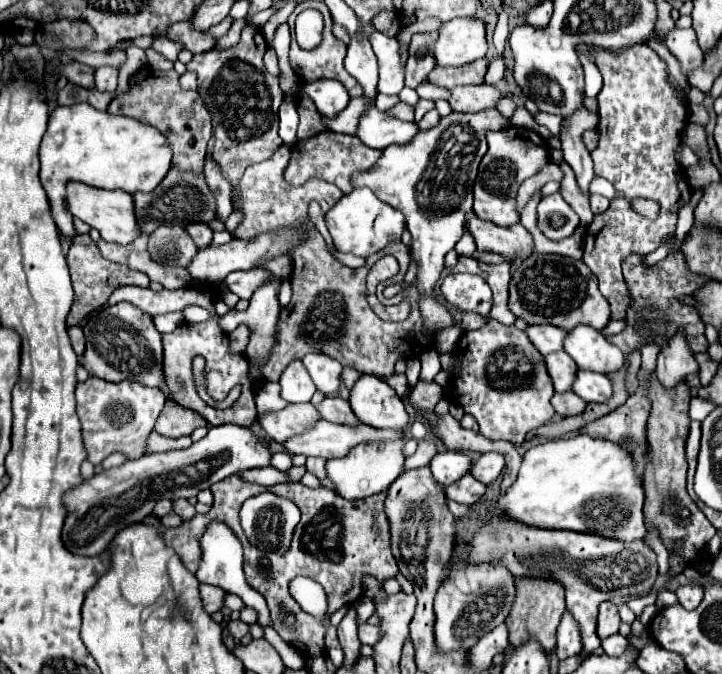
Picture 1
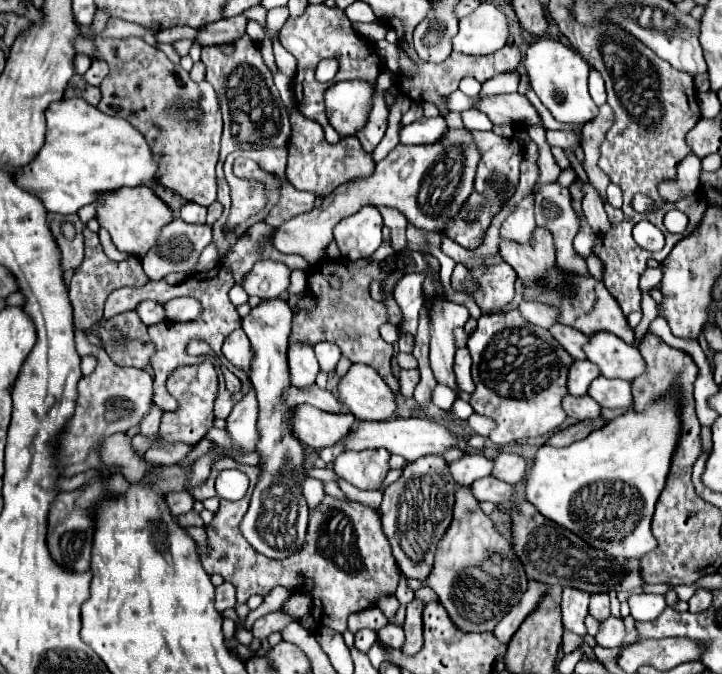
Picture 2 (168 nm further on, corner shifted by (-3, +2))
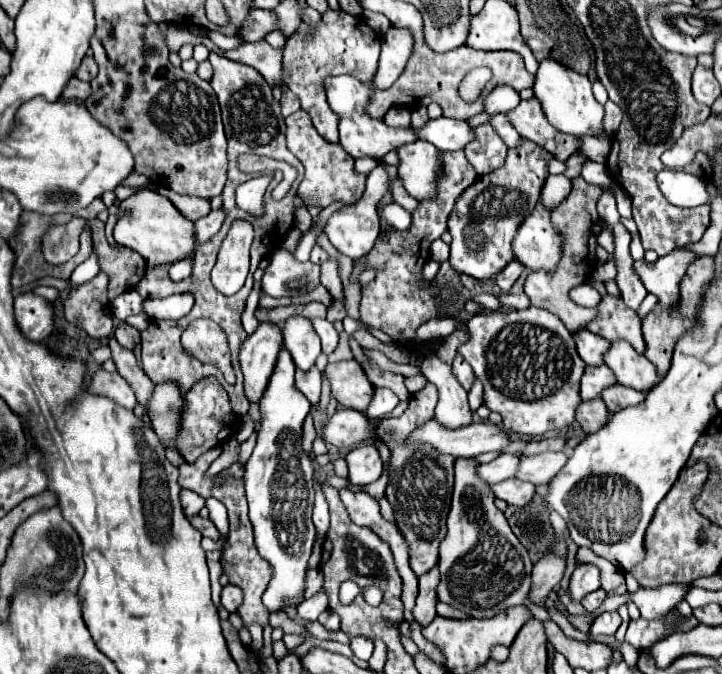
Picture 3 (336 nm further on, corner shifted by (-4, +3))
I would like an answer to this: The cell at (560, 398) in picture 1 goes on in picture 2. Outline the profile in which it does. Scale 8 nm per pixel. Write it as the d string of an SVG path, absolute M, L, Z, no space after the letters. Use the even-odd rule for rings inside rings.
M566 395L562 401L562 407L564 407L566 415L572 417L574 421L596 419L596 417L600 417L600 409L602 409L590 395L584 395L584 397Z

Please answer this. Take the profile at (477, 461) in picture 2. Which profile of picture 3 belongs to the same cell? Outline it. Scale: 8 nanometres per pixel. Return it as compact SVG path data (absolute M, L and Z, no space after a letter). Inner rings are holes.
M501 454L493 462L489 462L489 464L479 464L477 466L477 474L487 484L495 484L495 482L501 482L501 480L513 478L515 470L517 470L517 462L519 462L517 456Z

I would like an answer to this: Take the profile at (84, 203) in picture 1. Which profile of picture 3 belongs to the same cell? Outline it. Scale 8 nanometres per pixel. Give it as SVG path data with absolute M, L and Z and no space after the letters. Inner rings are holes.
M143 188L119 204L115 242L119 246L139 252L145 258L147 266L161 266L189 258L189 254L195 252L195 230L193 222L183 218L169 198L149 188Z

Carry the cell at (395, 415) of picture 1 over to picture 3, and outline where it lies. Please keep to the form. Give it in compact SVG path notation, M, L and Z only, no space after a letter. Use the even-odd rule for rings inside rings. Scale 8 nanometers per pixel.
M357 360L327 364L325 374L331 382L331 394L343 408L365 412L373 400L373 384Z

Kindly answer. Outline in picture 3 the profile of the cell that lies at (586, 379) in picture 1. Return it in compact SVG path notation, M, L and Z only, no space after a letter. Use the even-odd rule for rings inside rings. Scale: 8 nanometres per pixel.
M613 384L613 386L607 386L603 392L601 392L601 398L607 406L607 410L611 414L627 408L627 406L637 406L645 400L645 394L639 392L639 390L633 390L629 386L623 386L623 384Z

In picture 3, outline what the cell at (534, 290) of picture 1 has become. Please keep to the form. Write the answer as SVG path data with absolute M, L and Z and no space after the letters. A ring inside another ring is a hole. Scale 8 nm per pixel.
M601 296L597 316L587 324L587 330L605 340L627 340L641 354L645 350L645 342L641 336L641 320L617 296Z

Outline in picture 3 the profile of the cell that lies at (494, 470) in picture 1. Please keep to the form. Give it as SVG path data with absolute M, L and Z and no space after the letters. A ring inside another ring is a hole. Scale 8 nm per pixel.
M543 452L537 456L521 456L515 478L531 482L535 486L547 484L567 462L563 452Z

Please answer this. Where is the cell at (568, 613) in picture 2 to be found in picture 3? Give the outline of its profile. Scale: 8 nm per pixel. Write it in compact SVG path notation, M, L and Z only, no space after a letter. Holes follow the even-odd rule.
M581 564L573 570L571 574L571 584L569 584L569 594L573 602L581 602L589 592L599 590L599 568L595 564Z

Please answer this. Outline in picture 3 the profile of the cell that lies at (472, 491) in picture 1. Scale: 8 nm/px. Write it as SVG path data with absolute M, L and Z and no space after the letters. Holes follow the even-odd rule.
M517 478L497 482L497 484L491 486L491 490L493 490L495 498L501 498L507 504L513 504L513 506L527 506L531 502L533 494L535 494L535 486L533 484L517 480Z

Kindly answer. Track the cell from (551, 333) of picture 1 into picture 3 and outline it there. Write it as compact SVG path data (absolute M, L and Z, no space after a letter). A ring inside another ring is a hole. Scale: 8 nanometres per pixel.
M579 330L573 334L573 340L577 344L577 352L583 358L587 366L599 366L603 364L603 352L607 350L609 342L605 338L599 338L597 334L589 330Z

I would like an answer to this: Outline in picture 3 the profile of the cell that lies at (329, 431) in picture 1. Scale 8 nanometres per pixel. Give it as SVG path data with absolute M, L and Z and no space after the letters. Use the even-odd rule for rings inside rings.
M433 418L415 428L409 434L407 444L431 444L439 454L449 454L453 458L471 458L483 452L503 450L509 444L509 436L503 428L489 422L451 430Z

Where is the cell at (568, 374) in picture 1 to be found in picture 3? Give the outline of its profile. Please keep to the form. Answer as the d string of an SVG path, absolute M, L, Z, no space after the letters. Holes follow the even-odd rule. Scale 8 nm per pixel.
M587 366L581 378L581 398L591 400L601 394L603 388L615 384L615 374L605 366Z

